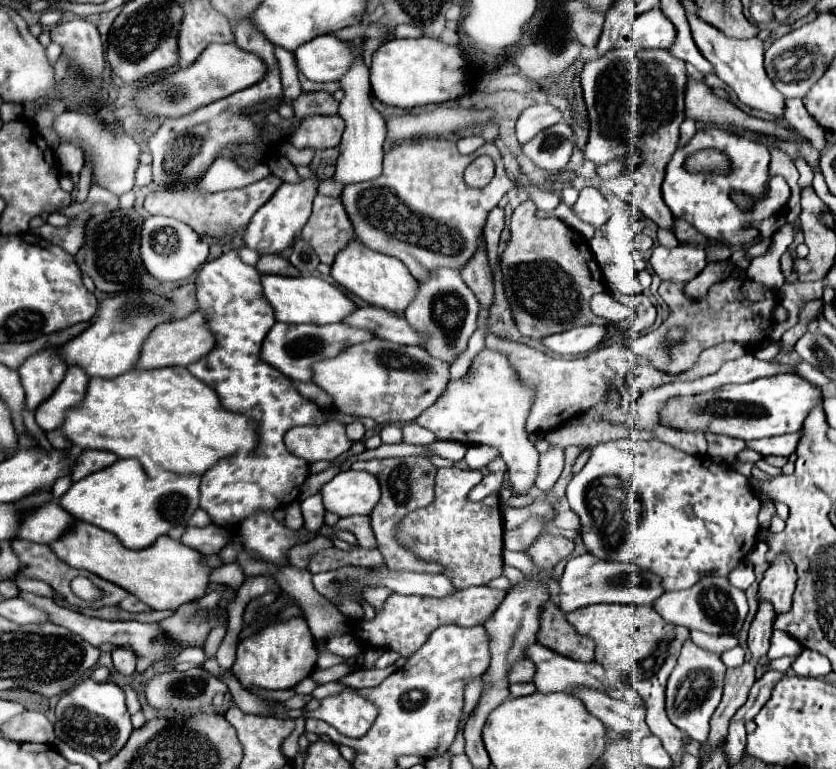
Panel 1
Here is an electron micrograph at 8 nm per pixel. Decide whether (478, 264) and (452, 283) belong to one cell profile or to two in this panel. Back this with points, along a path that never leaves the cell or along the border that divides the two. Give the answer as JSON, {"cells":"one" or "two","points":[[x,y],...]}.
{"cells":"two","points":[[460,272],[467,287],[473,291],[475,297],[479,300],[478,322],[480,324]]}

